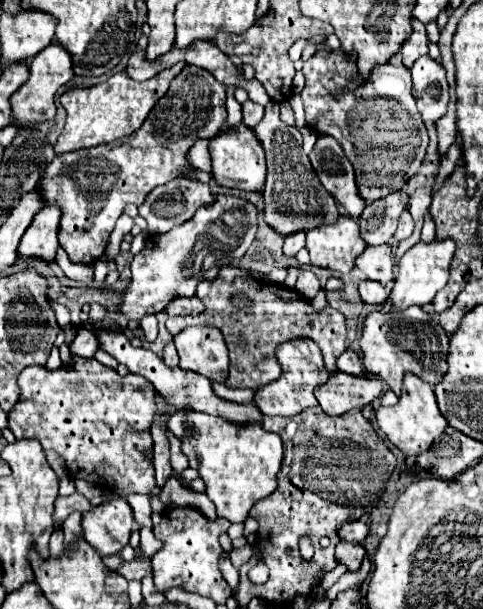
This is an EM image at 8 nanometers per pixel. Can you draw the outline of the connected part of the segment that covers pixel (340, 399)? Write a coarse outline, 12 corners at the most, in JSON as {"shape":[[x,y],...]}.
{"shape":[[329,372],[315,388],[321,408],[339,416],[371,404],[383,382]]}

